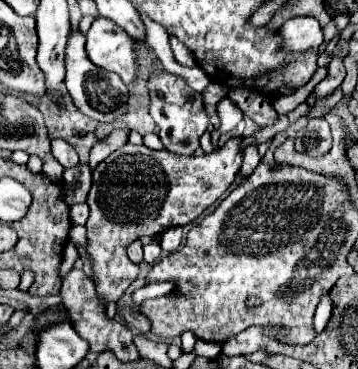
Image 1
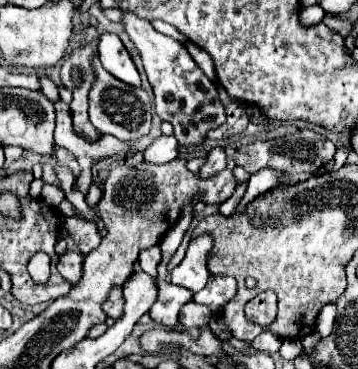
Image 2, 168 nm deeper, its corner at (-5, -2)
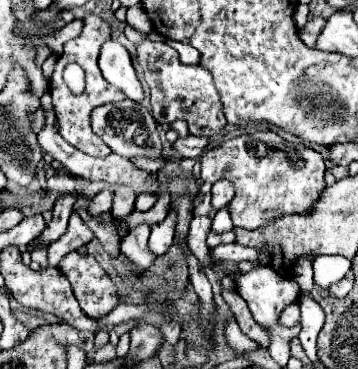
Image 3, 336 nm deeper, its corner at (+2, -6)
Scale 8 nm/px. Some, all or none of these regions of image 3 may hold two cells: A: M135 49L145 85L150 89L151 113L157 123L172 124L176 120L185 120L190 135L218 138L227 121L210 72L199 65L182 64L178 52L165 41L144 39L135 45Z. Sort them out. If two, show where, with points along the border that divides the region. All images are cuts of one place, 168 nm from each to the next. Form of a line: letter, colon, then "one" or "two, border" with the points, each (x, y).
A: one

